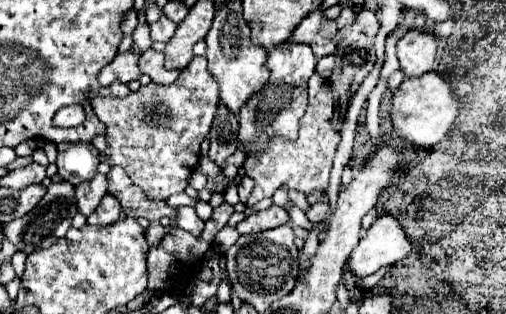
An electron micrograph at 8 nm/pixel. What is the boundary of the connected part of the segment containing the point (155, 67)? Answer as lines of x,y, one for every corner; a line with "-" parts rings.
148,50
142,54
139,60
139,69
141,73
148,74
151,80
158,84
172,84
180,70
166,70
164,68
164,54
156,52
156,50

